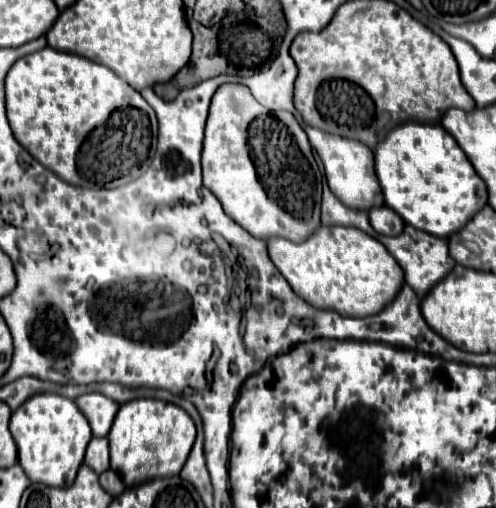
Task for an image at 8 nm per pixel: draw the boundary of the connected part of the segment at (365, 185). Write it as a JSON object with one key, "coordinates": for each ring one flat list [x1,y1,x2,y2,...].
{"coordinates":[[303,126,303,130,309,136,311,146,317,150,317,154,325,166,325,178,327,178,331,192,345,206,357,208,357,210,369,210,373,206,383,206,383,194,381,194,381,186,375,178,371,148,363,146,361,142,349,140,349,138,339,138,335,134,327,134,325,130,319,130,313,126]]}

